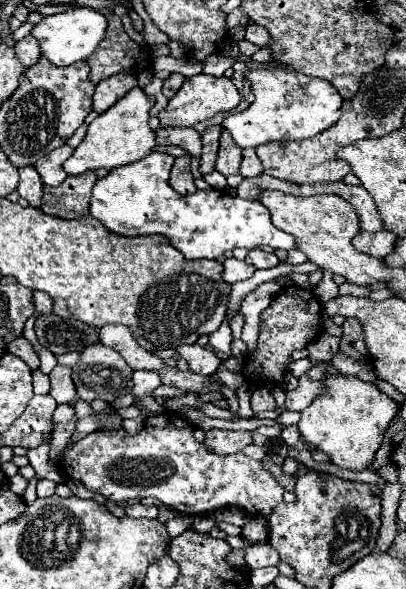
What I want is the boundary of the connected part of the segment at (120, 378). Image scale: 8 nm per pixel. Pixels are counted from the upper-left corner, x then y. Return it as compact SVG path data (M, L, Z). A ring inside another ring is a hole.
M94 343L94 347L86 347L84 351L80 351L78 363L72 367L72 381L80 399L88 403L92 399L108 399L108 403L112 403L114 399L122 397L122 393L126 395L132 391L132 367L128 367L118 351L112 351L102 343Z

